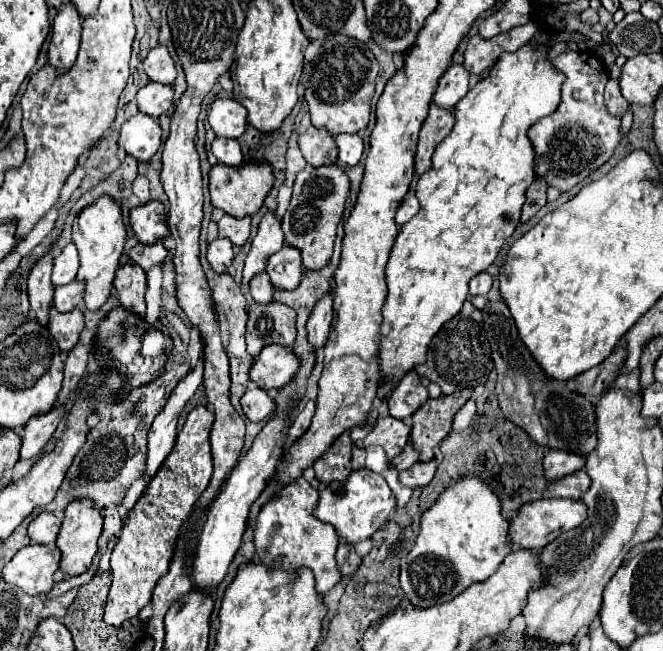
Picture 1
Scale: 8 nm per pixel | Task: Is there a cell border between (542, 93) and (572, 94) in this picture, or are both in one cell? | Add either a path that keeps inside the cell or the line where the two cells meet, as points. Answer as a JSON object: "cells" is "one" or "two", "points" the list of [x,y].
{"cells":"two","points":[[529,131],[539,119],[552,115],[561,104],[562,84],[565,82],[566,77],[565,74],[562,74],[553,65],[552,60]]}

